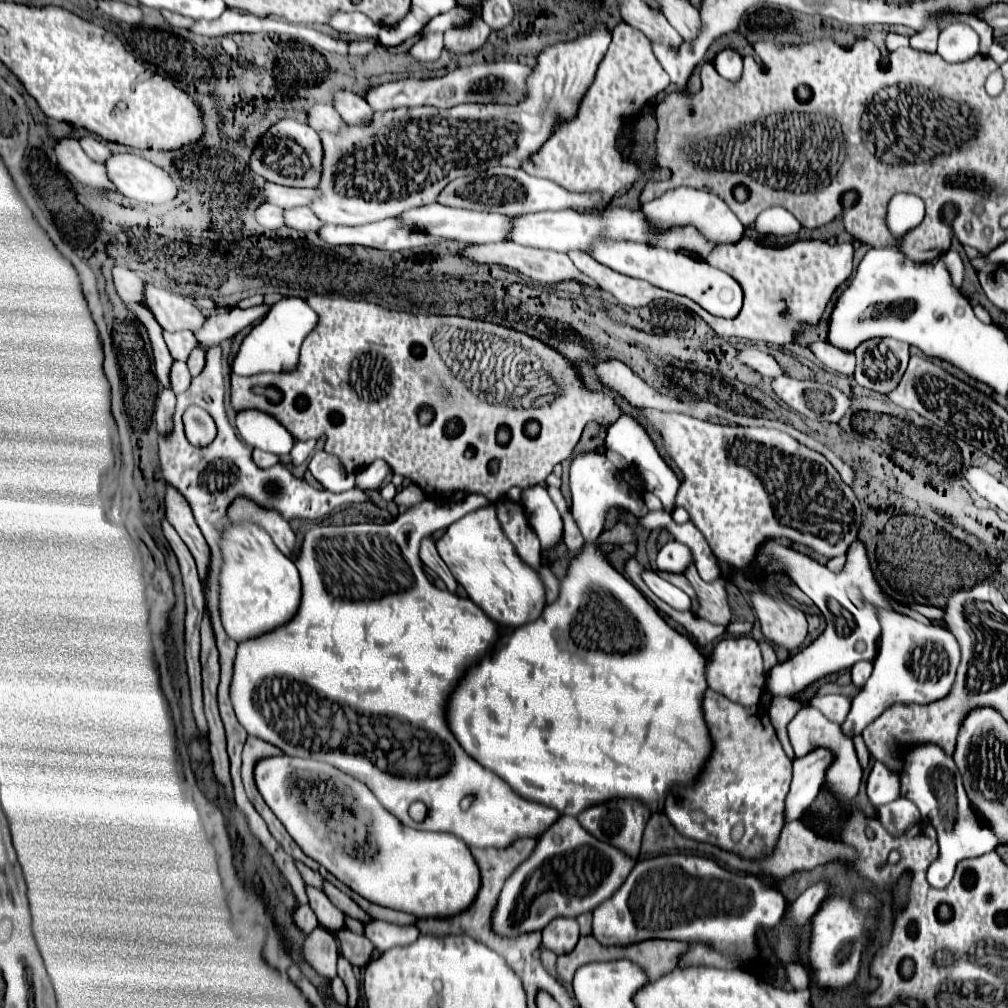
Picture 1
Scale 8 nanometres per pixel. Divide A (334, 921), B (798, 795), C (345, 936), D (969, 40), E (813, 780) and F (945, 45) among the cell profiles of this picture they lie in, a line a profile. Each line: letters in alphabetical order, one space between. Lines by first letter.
A
B E
C
D F

